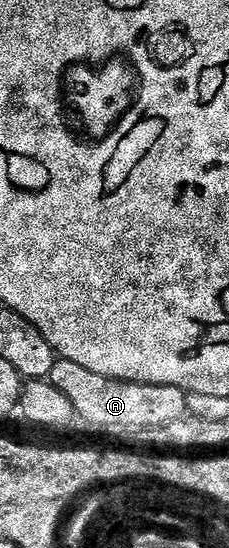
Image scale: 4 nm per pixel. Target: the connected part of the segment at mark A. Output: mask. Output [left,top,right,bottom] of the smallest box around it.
[48,358,188,433]

